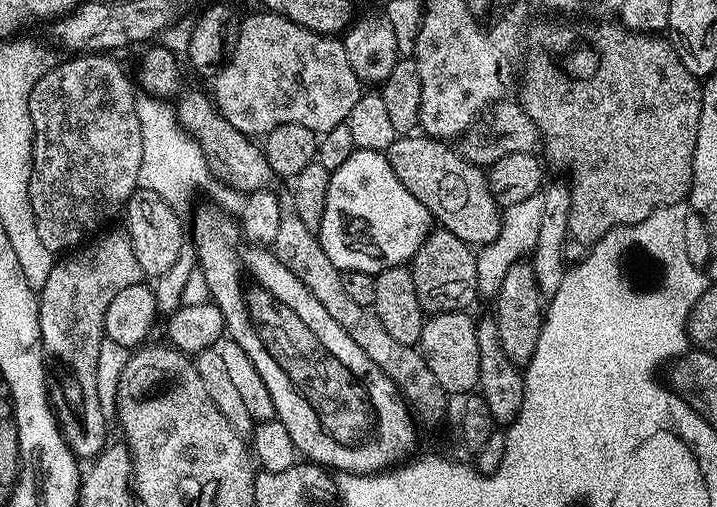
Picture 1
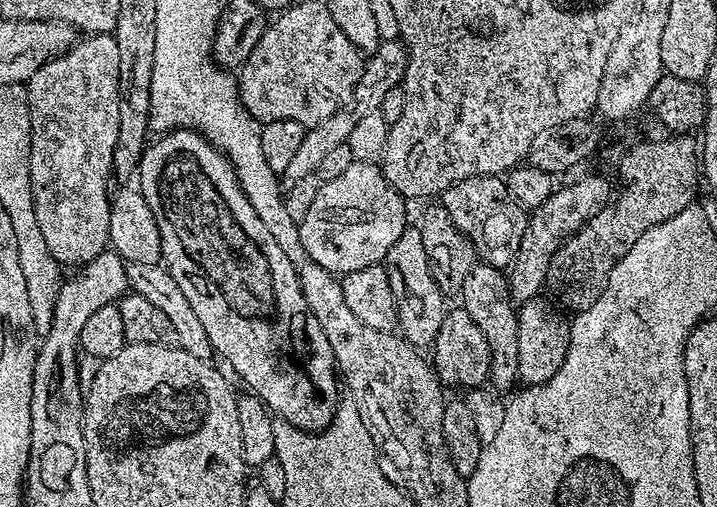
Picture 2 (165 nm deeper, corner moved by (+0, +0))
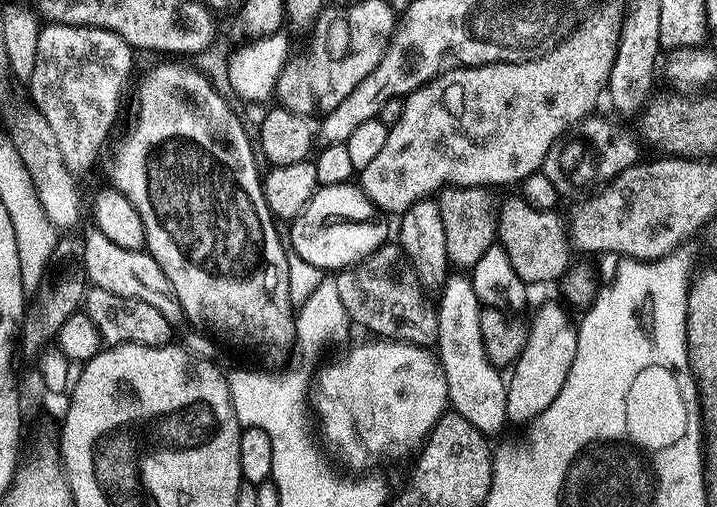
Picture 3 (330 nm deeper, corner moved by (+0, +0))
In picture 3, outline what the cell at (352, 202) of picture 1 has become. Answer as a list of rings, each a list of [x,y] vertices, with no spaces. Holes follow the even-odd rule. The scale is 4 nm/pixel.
[[[355,183],[317,187],[302,214],[291,221],[291,251],[316,268],[350,268],[367,258],[374,250],[378,250],[389,239],[387,226],[376,216],[380,217],[377,208]]]

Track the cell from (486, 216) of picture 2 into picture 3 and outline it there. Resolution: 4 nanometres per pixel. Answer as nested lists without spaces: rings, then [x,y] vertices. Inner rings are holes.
[[[522,198],[508,200],[499,207],[498,242],[506,250],[510,266],[514,266],[514,274],[518,274],[526,285],[548,284],[551,280],[559,282],[573,263],[574,245],[570,239],[570,228],[558,213],[556,210],[539,212]]]

